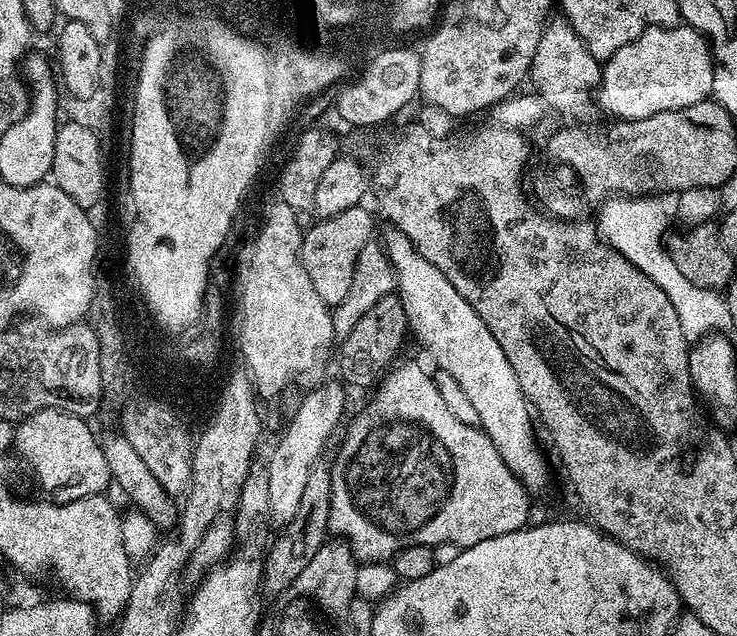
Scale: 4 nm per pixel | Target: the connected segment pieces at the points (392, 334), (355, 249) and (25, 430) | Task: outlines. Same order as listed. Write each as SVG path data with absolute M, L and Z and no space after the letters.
M399 295L378 298L378 302L374 302L374 306L366 310L366 314L362 314L358 326L354 326L350 334L339 341L341 376L339 379L348 386L353 384L356 388L371 389L393 367L397 359L395 356L399 354L400 347L404 344L404 335L407 337L409 332L406 310Z
M357 206L350 210L342 210L342 214L334 214L325 220L316 220L313 228L303 233L300 242L300 261L310 274L310 282L314 282L314 290L318 290L318 298L329 306L335 306L346 298L346 290L350 290L350 278L354 278L354 266L358 256L367 244L373 243L372 216Z
M44 408L33 416L25 416L14 428L14 448L28 459L30 467L36 471L36 480L49 492L53 501L69 504L72 500L87 500L93 496L107 493L112 480L107 460L103 456L101 441L92 433L92 428L83 416L71 416L68 412L60 412L57 408Z

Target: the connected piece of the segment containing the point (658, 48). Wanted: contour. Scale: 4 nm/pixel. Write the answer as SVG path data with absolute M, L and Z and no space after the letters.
M647 27L639 38L622 46L622 50L615 52L603 65L598 85L600 104L617 121L641 120L650 118L650 114L694 106L694 102L702 102L712 96L712 83L714 82L712 65L711 47L704 39L704 35L696 28Z

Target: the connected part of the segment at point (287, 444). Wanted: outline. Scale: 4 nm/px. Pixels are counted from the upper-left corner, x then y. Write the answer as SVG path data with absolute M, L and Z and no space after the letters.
M340 382L336 384L321 383L313 387L304 401L296 408L284 437L276 444L272 457L266 462L269 476L269 510L271 519L277 525L288 524L294 518L298 510L298 501L302 498L302 490L306 487L306 478L310 470L321 459L324 446L335 432L344 416L344 391L345 385Z

